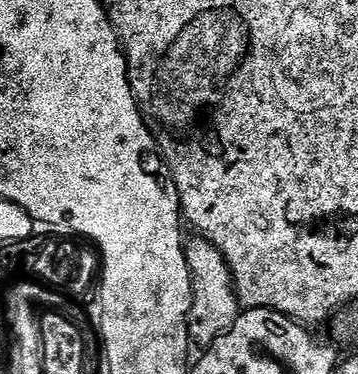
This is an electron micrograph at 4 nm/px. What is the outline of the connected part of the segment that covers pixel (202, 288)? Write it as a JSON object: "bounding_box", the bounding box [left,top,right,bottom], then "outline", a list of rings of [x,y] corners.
{"bounding_box":[184,235,242,347],"outline":[[[196,235],[193,238],[193,241],[189,240],[184,247],[186,263],[192,272],[192,306],[188,312],[188,340],[193,346],[207,347],[214,344],[240,318],[242,306],[236,294],[236,287],[232,283],[232,272],[222,251],[218,251],[218,247],[214,247],[214,243],[210,243],[205,237]]]}

